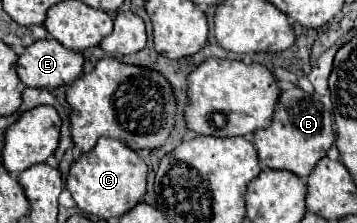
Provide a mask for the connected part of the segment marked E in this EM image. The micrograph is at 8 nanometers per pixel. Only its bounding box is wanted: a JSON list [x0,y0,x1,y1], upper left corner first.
[18,40,84,88]

